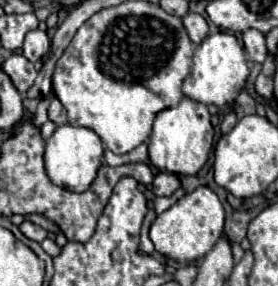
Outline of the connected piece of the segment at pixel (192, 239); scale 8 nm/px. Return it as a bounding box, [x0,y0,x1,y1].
[150,186,224,264]

